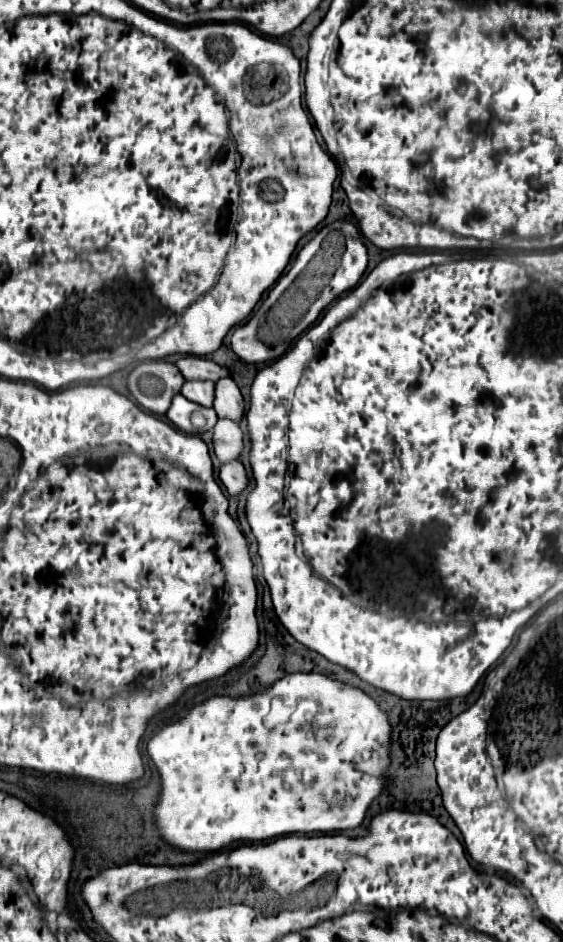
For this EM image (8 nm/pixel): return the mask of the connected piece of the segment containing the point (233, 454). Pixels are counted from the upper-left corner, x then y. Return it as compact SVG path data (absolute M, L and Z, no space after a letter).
M218 419L218 423L212 429L214 433L214 453L224 463L230 459L238 459L242 451L242 431L236 421L232 419Z

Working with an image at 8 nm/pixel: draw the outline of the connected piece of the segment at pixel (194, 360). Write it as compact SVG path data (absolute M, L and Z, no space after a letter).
M188 355L188 357L180 357L176 361L176 367L180 369L182 377L192 381L192 379L208 379L208 381L216 381L216 379L222 379L222 377L228 377L228 371L220 365L216 365L214 361L210 359L204 359L204 357L194 357L194 355Z

